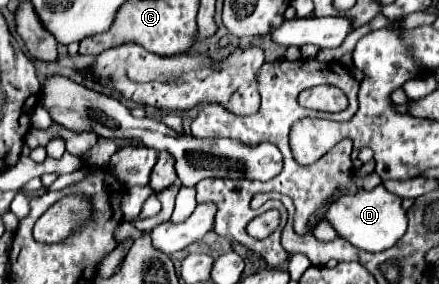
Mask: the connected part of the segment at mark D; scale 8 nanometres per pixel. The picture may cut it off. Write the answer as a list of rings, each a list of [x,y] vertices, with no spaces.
[[[378,185],[370,191],[360,189],[352,195],[344,195],[336,199],[326,211],[326,221],[336,229],[340,237],[350,241],[354,247],[370,253],[380,253],[394,247],[402,239],[408,227],[406,211],[402,209],[402,199],[386,191],[384,185]]]

